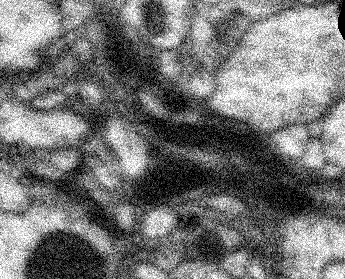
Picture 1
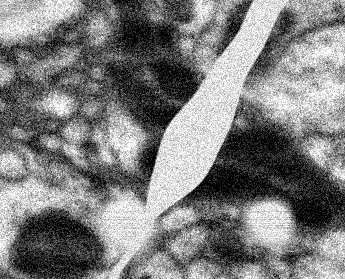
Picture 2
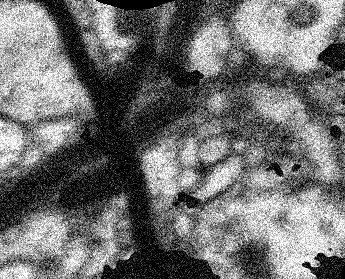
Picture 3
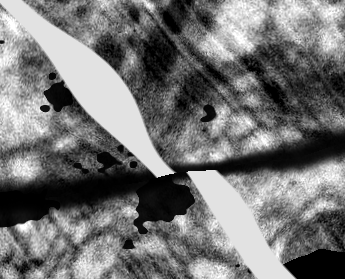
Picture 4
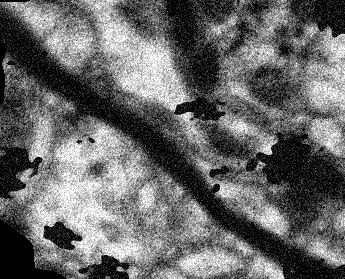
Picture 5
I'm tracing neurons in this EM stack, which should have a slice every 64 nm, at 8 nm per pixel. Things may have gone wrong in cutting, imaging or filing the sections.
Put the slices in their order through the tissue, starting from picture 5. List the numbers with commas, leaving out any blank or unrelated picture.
5, 4, 3, 2, 1

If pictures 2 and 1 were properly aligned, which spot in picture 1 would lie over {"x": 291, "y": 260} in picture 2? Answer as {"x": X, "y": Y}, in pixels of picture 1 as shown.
{"x": 269, "y": 250}

